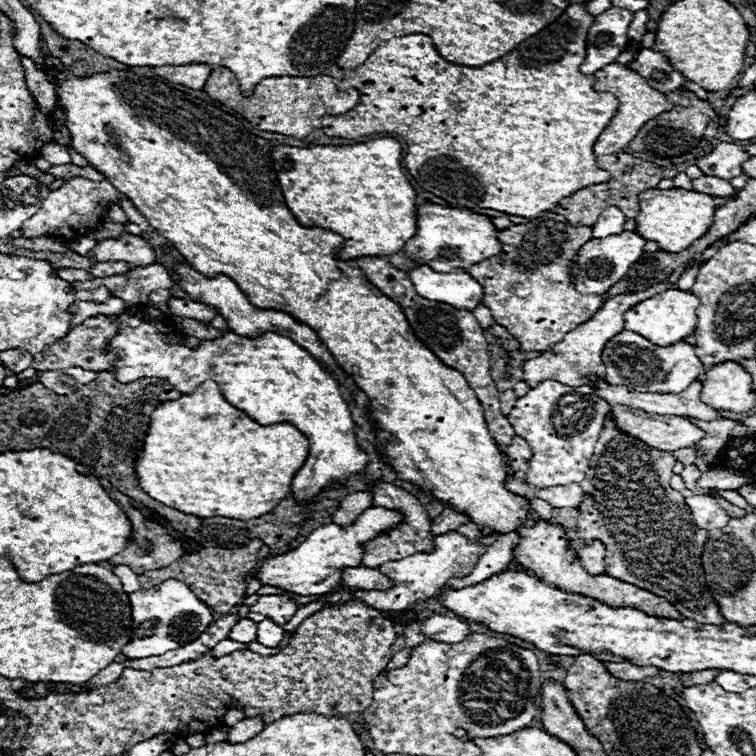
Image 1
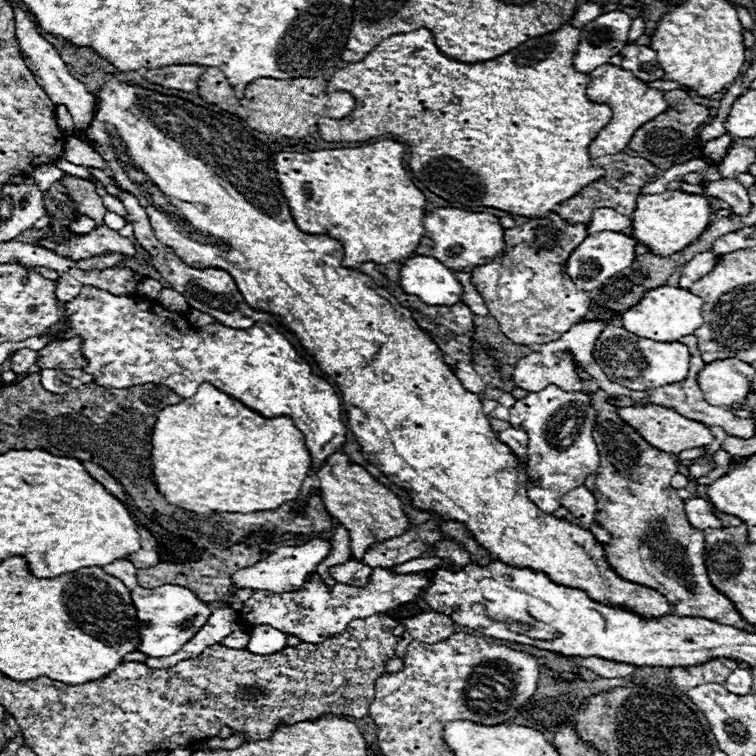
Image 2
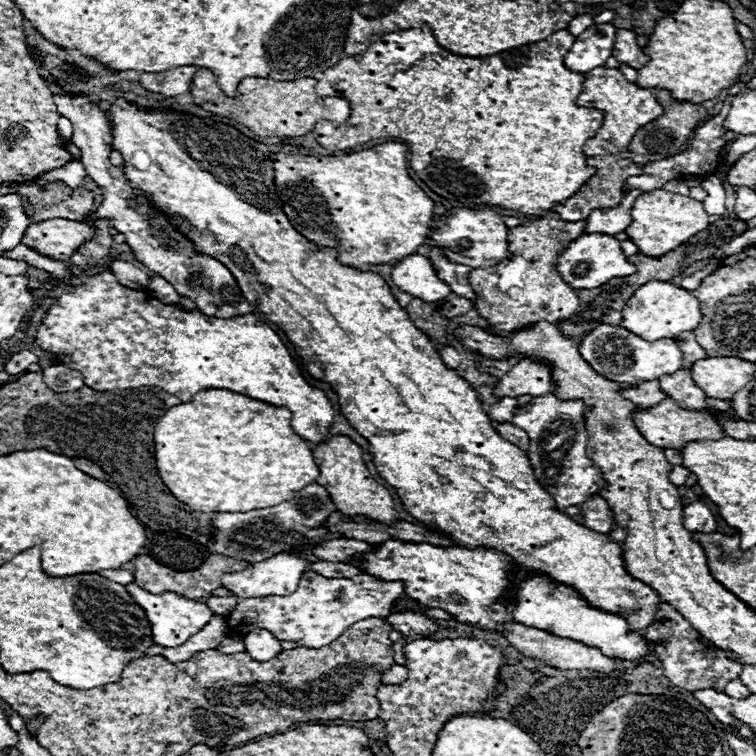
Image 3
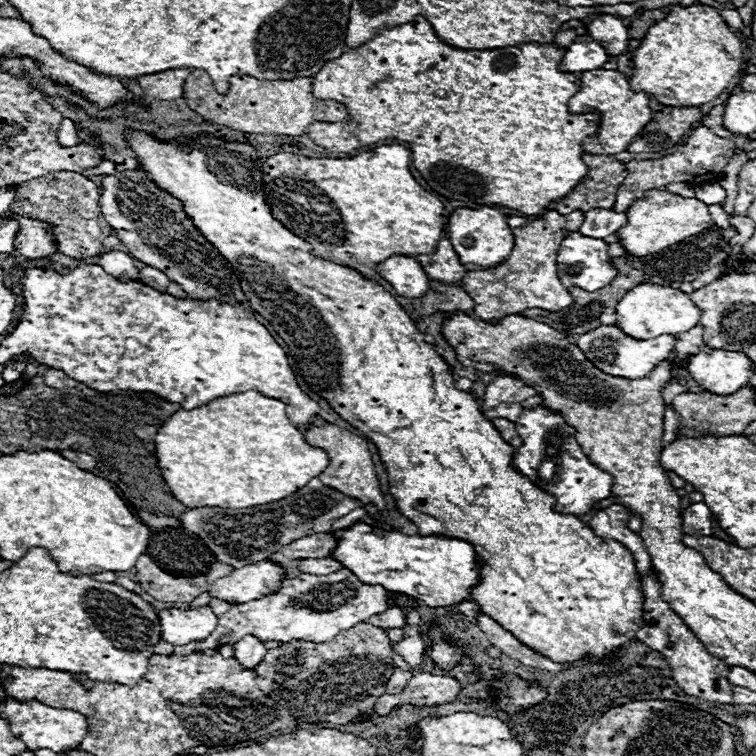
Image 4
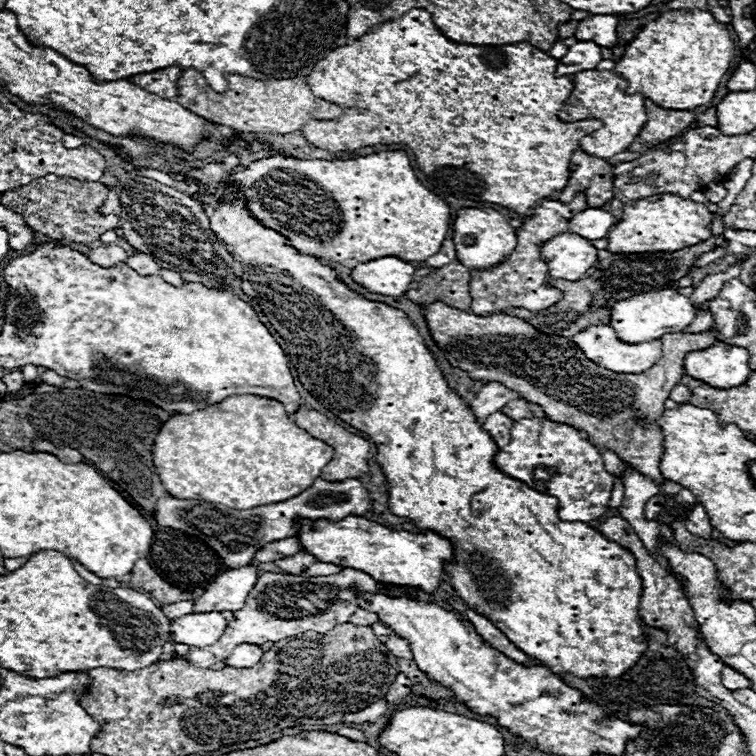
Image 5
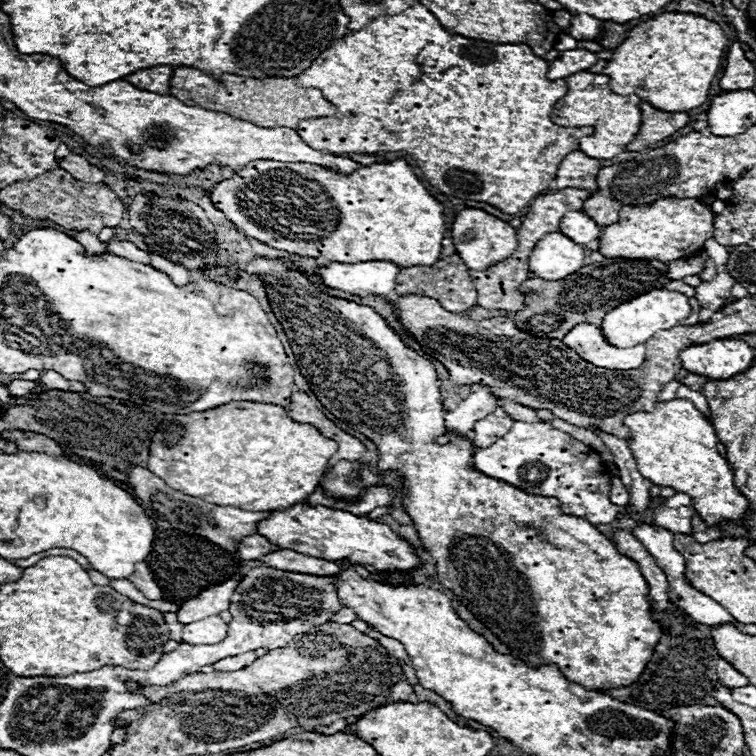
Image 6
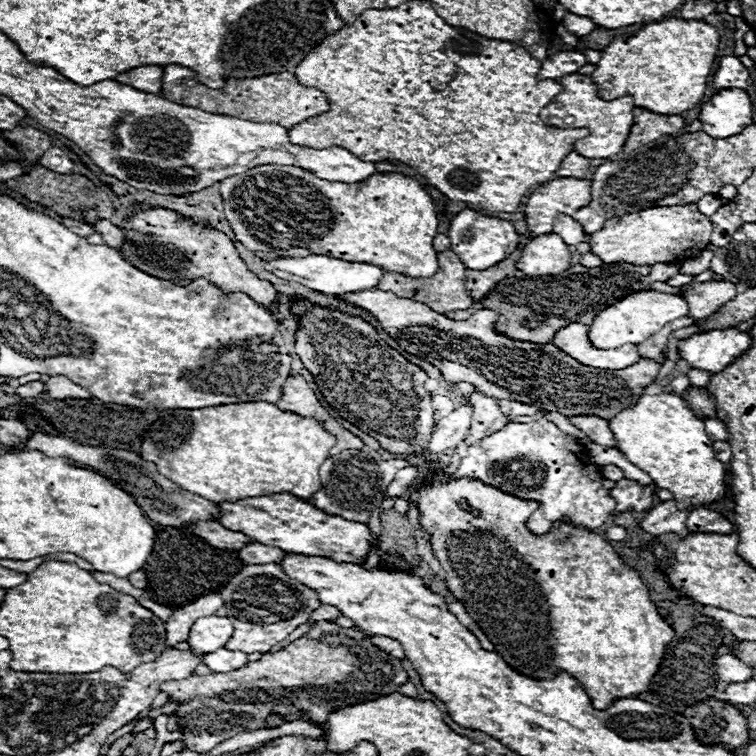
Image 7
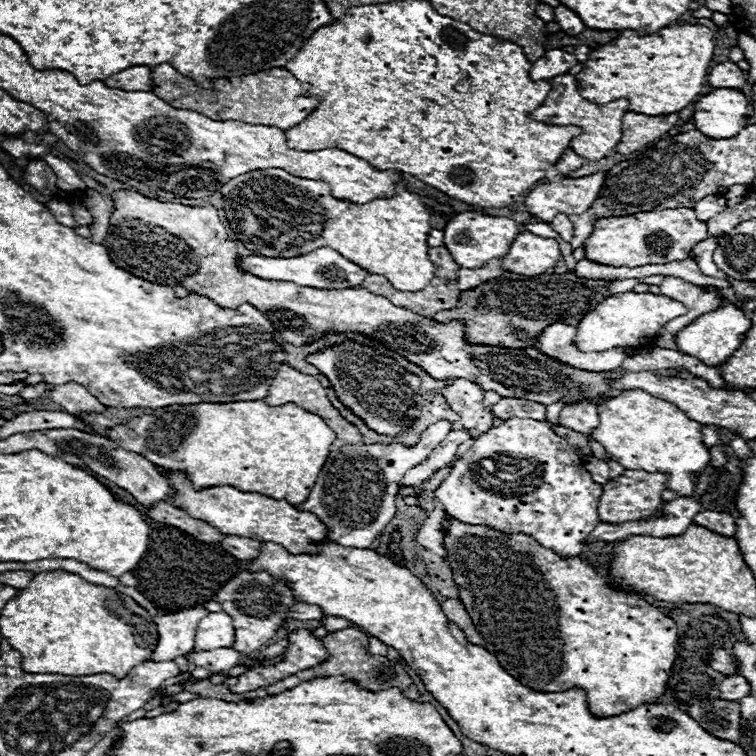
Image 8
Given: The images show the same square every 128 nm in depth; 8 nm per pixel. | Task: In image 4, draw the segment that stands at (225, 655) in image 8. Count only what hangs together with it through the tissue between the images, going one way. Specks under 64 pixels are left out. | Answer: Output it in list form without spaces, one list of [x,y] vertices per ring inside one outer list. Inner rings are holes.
[[[244,636],[240,642],[234,644],[234,658],[244,666],[244,668],[254,668],[262,662],[266,654],[264,642],[252,636]]]

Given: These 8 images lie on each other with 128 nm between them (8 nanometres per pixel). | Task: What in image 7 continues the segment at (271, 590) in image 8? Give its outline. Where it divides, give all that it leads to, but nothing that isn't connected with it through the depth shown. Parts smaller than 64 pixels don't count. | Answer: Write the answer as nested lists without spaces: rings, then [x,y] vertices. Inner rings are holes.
[[[244,566],[240,574],[236,574],[222,590],[224,608],[228,618],[232,618],[234,634],[228,640],[228,650],[240,650],[246,654],[266,652],[278,642],[282,642],[296,626],[308,622],[308,614],[320,606],[318,594],[312,588],[288,578],[280,566]],[[240,604],[248,606],[240,606]],[[256,608],[266,608],[270,612],[256,612]]]

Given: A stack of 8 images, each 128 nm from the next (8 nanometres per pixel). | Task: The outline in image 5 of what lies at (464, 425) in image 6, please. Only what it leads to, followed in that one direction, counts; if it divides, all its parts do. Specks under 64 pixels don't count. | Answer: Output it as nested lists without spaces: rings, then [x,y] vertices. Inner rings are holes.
[[[488,382],[474,398],[472,402],[468,402],[468,408],[474,412],[478,422],[484,422],[490,414],[498,412],[504,404],[508,404],[508,400],[520,398],[514,390],[508,390],[504,384],[498,382]]]

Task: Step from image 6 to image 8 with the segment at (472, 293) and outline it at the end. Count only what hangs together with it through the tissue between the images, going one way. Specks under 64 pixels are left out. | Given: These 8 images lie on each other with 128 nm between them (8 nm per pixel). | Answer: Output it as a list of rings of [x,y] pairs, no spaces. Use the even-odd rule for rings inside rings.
[[[444,246],[430,248],[430,250],[428,250],[428,256],[430,256],[430,262],[434,264],[436,270],[434,270],[434,278],[430,280],[430,284],[428,284],[424,290],[420,290],[420,292],[400,292],[400,290],[394,290],[384,278],[374,276],[374,274],[370,274],[358,288],[366,288],[368,292],[372,292],[372,294],[376,294],[376,296],[384,296],[384,298],[388,298],[394,306],[404,306],[404,308],[408,308],[408,310],[420,314],[420,316],[434,316],[434,314],[440,312],[440,310],[450,310],[450,308],[454,308],[454,306],[458,304],[458,296],[460,296],[460,290],[458,290],[458,284],[456,284],[458,268],[460,268],[460,266],[452,260],[450,252],[448,252]]]

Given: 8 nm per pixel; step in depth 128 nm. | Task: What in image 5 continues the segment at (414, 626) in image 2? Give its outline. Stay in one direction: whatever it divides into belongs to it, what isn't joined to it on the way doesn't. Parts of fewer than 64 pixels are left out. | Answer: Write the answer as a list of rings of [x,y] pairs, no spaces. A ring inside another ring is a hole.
[[[356,610],[356,614],[352,614],[352,618],[348,622],[354,626],[368,626],[372,622],[378,622],[378,616],[368,610]]]

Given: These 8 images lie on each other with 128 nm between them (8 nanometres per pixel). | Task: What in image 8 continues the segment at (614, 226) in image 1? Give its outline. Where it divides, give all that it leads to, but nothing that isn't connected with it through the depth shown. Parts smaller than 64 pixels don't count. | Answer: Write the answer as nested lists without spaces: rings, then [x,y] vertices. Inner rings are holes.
[[[558,214],[558,216],[550,222],[550,226],[552,226],[552,230],[554,230],[554,232],[558,232],[558,234],[560,234],[560,238],[562,238],[562,240],[566,240],[566,242],[570,242],[570,240],[572,240],[574,228],[572,228],[572,222],[568,220],[568,216],[566,216],[566,214]]]

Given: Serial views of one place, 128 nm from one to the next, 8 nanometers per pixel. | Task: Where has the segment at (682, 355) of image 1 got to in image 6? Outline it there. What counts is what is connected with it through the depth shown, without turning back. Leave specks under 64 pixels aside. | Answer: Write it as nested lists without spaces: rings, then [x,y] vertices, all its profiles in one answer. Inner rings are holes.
[[[578,324],[562,340],[568,348],[576,350],[580,358],[594,366],[608,370],[632,370],[646,360],[646,346],[636,344],[632,348],[614,348],[606,342],[600,326]]]

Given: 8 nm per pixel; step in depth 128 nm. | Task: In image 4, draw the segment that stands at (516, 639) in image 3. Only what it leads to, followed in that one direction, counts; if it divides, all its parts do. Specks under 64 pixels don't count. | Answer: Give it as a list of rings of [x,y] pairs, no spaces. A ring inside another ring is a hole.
[[[486,614],[478,616],[478,628],[486,634],[486,638],[498,648],[502,650],[508,658],[522,662],[524,666],[532,666],[532,668],[540,668],[540,670],[548,670],[548,672],[560,672],[560,670],[570,670],[572,664],[556,664],[550,658],[528,650],[522,642],[518,642],[512,634],[508,634],[508,630],[504,630],[496,620],[488,618]]]

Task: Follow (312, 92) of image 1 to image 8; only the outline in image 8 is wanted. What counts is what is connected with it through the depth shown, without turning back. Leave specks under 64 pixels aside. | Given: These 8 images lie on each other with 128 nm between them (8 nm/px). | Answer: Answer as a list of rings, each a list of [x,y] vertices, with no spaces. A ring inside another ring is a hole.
[[[172,66],[152,68],[152,92],[174,108],[194,110],[212,120],[238,120],[238,122],[248,122],[248,124],[276,126],[280,130],[288,130],[300,124],[316,108],[318,104],[316,98],[300,96],[302,92],[306,92],[306,88],[308,88],[306,84],[298,82],[284,68],[220,80],[220,86],[214,86],[210,90],[198,86],[190,78],[184,78]]]

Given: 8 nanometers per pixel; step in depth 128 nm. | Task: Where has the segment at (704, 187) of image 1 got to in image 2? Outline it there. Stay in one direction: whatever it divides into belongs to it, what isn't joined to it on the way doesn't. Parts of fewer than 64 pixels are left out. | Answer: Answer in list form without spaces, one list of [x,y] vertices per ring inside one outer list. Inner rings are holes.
[[[722,178],[722,180],[710,182],[710,184],[708,184],[708,190],[706,190],[704,194],[728,202],[730,208],[732,208],[732,212],[738,214],[738,216],[748,214],[750,208],[752,208],[752,204],[750,204],[750,196],[748,196],[748,190],[746,190],[738,180]]]

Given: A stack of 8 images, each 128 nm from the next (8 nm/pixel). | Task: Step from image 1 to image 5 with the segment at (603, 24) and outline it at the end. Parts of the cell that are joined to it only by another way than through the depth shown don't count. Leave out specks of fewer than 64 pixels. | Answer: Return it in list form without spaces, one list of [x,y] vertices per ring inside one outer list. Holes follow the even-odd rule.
[[[576,42],[568,52],[558,60],[556,76],[572,76],[576,72],[594,70],[602,60],[602,50],[594,42]]]

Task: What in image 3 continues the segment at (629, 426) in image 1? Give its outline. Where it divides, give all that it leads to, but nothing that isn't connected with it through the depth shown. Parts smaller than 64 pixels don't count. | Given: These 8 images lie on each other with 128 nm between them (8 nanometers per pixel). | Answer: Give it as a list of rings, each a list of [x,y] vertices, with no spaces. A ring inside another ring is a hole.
[[[666,398],[660,404],[656,404],[648,410],[636,412],[634,424],[650,444],[660,446],[660,448],[680,448],[680,446],[684,446],[688,442],[696,442],[696,440],[700,442],[700,440],[720,440],[720,438],[724,438],[726,434],[724,434],[724,428],[720,426],[720,422],[718,422],[718,412],[720,410],[716,410],[716,408],[688,410],[688,408],[678,406],[672,398]]]

